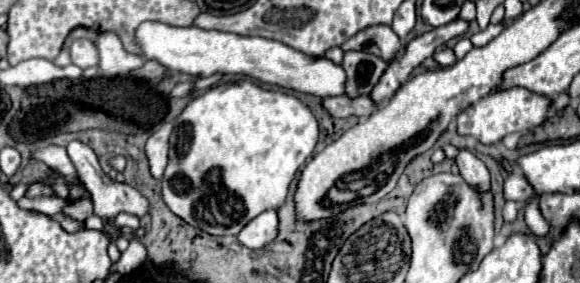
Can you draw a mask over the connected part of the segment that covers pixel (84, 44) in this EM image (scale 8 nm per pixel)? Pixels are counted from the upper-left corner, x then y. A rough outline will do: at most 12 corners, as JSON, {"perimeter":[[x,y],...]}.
{"perimeter":[[81,38],[71,46],[71,62],[99,64],[97,42]]}

